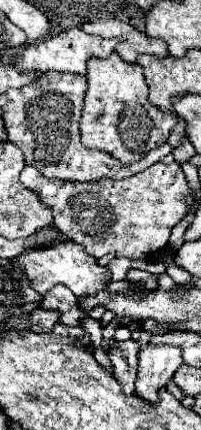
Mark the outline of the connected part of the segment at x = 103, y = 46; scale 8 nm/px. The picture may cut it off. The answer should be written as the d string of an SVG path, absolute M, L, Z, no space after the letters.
M72 28L66 32L60 32L54 38L44 38L40 42L32 42L30 46L24 48L22 56L16 60L16 68L20 72L26 70L36 70L36 72L72 72L72 74L86 74L86 64L92 58L108 58L116 50L118 40L106 40L100 36L90 36L80 28Z

